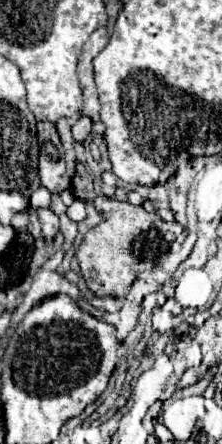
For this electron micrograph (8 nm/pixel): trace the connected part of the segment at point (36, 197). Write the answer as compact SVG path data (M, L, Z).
M40 186L30 196L29 203L34 208L49 208L51 204L51 193L45 187Z

